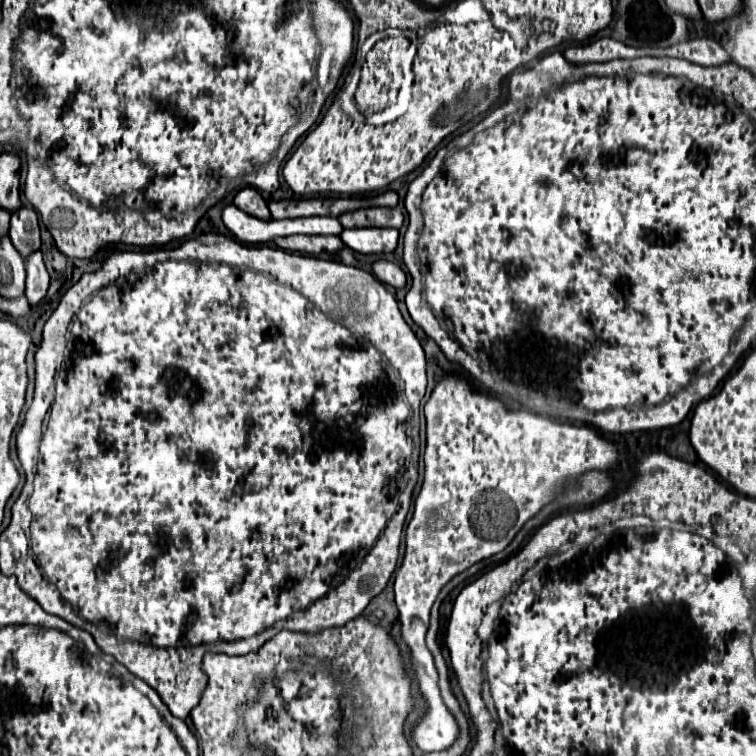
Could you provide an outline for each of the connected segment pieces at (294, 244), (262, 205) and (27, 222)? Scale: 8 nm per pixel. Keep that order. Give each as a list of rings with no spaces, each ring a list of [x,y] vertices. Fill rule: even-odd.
[[[288,236],[288,238],[278,238],[276,246],[282,250],[290,252],[300,252],[308,256],[318,256],[322,252],[338,252],[344,248],[342,240],[338,236]]]
[[[244,188],[244,190],[240,190],[240,192],[236,194],[236,198],[234,198],[234,204],[236,204],[240,210],[244,210],[246,214],[250,214],[250,216],[256,216],[256,218],[260,218],[260,220],[272,220],[266,200],[264,200],[254,188]]]
[[[20,208],[16,214],[12,214],[8,236],[24,260],[30,256],[30,252],[40,250],[40,226],[36,212],[30,208]]]

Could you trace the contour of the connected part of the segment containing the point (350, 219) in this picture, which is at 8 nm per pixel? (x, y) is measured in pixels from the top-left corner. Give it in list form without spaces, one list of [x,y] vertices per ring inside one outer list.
[[[366,208],[346,212],[338,220],[344,228],[400,228],[404,224],[404,216],[398,208]]]

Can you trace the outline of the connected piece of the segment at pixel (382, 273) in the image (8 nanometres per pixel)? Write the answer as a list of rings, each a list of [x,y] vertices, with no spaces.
[[[378,260],[374,264],[374,274],[380,282],[384,284],[390,284],[394,288],[404,288],[406,286],[406,274],[402,272],[400,266],[396,266],[394,262],[388,262],[388,260]]]

